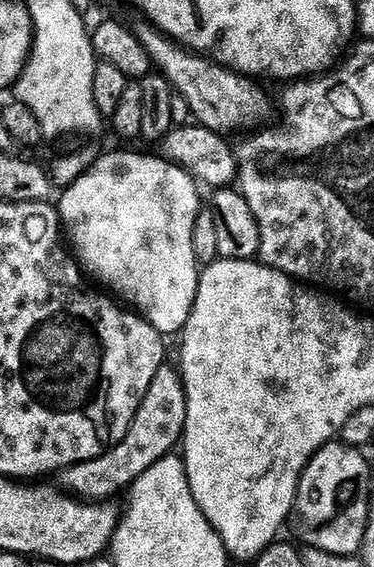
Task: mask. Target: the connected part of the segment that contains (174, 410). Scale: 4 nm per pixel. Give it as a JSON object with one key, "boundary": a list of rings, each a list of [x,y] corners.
{"boundary":[[[164,365],[152,377],[152,383],[140,401],[140,409],[136,409],[136,417],[132,425],[128,425],[128,433],[113,447],[108,447],[104,454],[83,463],[72,463],[57,472],[57,482],[63,492],[77,497],[79,500],[108,501],[117,491],[125,492],[156,461],[171,454],[181,444],[182,435],[186,431],[186,387],[182,376],[170,365]]]}

